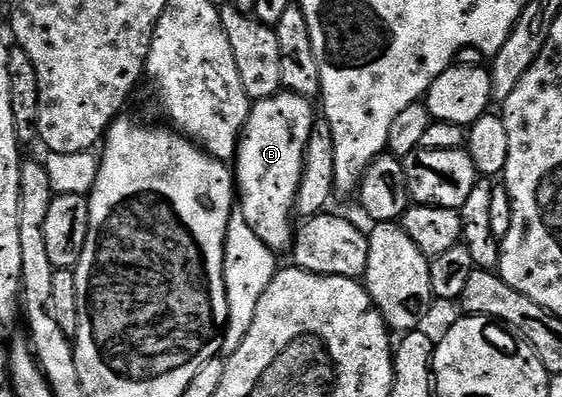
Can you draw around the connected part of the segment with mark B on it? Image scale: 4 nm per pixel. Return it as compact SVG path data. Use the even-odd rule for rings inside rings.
M280 90L277 94L258 99L249 108L241 140L235 156L235 199L239 213L251 225L255 237L274 253L288 252L295 234L295 208L299 185L303 181L307 141L315 112L308 98L293 91Z

